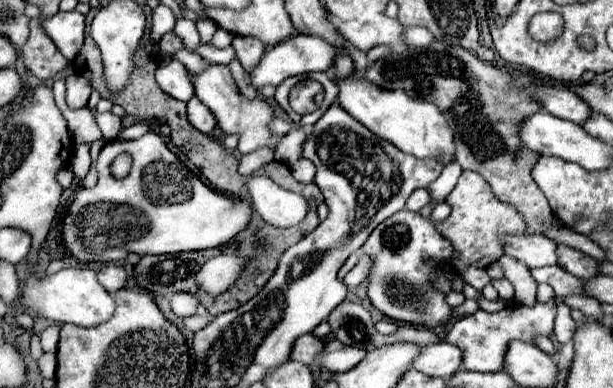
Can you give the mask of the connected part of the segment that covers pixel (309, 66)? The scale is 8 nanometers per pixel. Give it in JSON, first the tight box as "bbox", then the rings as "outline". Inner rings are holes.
{"bbox":[249,35,341,89],"outline":[[[295,35],[295,37],[279,43],[277,47],[273,47],[271,51],[267,51],[261,57],[259,65],[249,73],[251,85],[255,89],[261,89],[263,85],[277,87],[281,81],[285,81],[287,77],[293,77],[293,75],[303,75],[303,73],[313,73],[313,71],[329,71],[339,53],[341,53],[341,49],[333,47],[325,39],[319,39],[317,35]]]}

